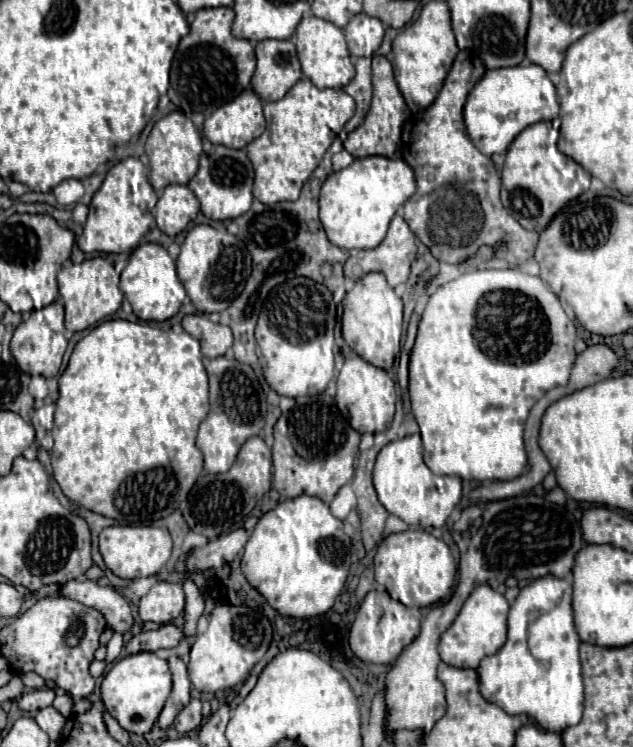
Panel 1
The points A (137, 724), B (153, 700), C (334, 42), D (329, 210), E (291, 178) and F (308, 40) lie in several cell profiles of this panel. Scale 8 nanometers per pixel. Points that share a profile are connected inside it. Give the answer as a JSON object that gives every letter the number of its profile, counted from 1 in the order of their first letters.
{"A":1,"B":1,"C":2,"D":3,"E":4,"F":2}

